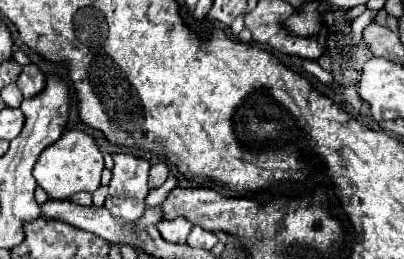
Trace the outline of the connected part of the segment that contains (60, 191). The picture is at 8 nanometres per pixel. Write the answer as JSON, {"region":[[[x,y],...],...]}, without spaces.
{"region":[[[67,130],[55,144],[45,148],[33,168],[37,184],[53,198],[67,200],[77,192],[95,192],[101,186],[103,172],[103,154],[99,152],[97,142],[83,130]]]}

